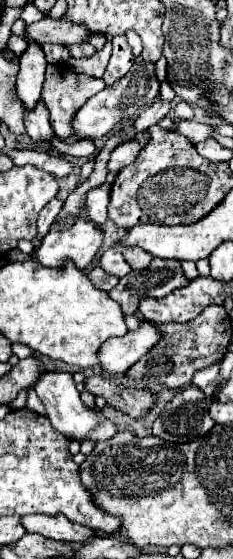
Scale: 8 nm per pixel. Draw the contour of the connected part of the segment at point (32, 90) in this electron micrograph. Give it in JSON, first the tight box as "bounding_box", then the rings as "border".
{"bounding_box":[16,42,48,110],"border":[[[36,42],[28,44],[28,50],[20,56],[20,74],[16,86],[18,86],[18,96],[24,102],[26,110],[34,110],[40,100],[46,64],[48,62],[44,58],[42,46]]]}

